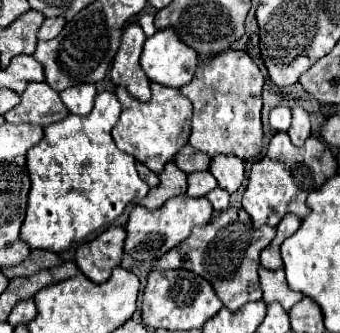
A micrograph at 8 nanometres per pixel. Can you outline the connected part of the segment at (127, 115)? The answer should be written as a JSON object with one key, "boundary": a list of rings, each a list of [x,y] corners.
{"boundary":[[[152,83],[152,99],[142,103],[134,99],[124,87],[116,87],[116,97],[122,105],[122,115],[118,125],[112,129],[114,143],[130,153],[136,161],[144,163],[150,171],[160,173],[168,161],[174,159],[178,149],[188,143],[190,135],[190,119],[192,119],[192,103],[174,87],[162,87],[160,83]]]}

